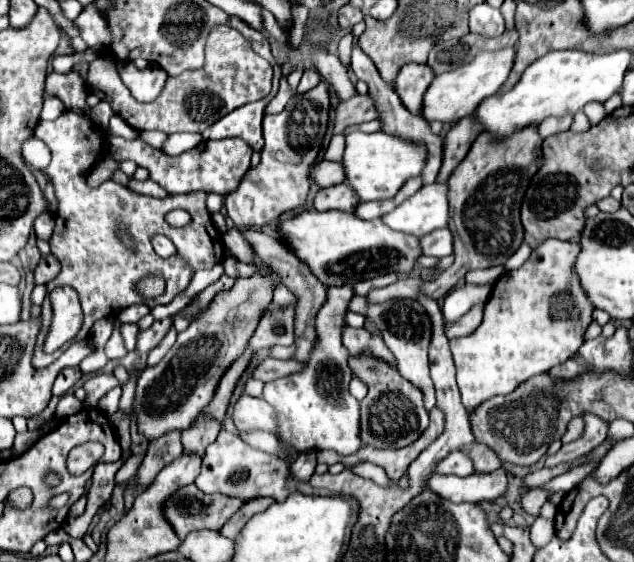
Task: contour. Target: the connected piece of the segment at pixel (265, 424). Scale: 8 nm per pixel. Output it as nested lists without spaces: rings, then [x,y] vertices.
[[[243,394],[233,408],[233,422],[239,432],[265,430],[279,436],[277,414],[273,414],[273,408],[263,398],[253,398]]]

